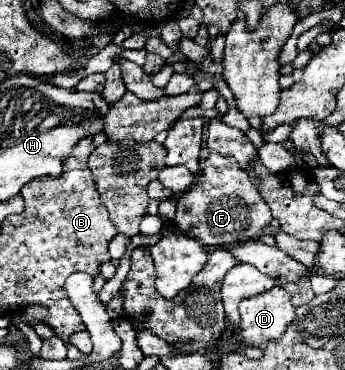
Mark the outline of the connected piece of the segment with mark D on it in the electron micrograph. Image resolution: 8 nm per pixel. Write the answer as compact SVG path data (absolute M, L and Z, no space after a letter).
M271 288L265 294L243 300L239 304L239 312L239 346L261 346L279 340L287 326L295 320L291 294L283 288Z

